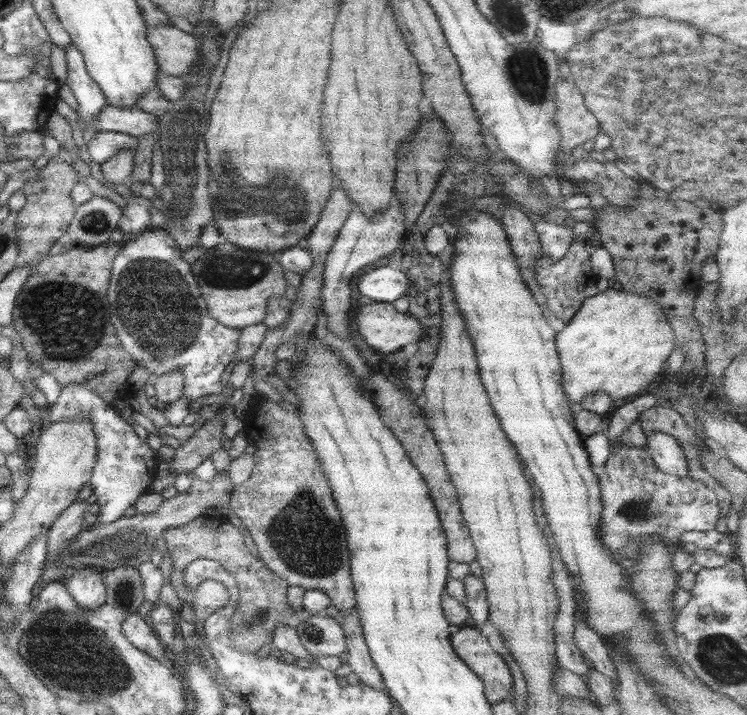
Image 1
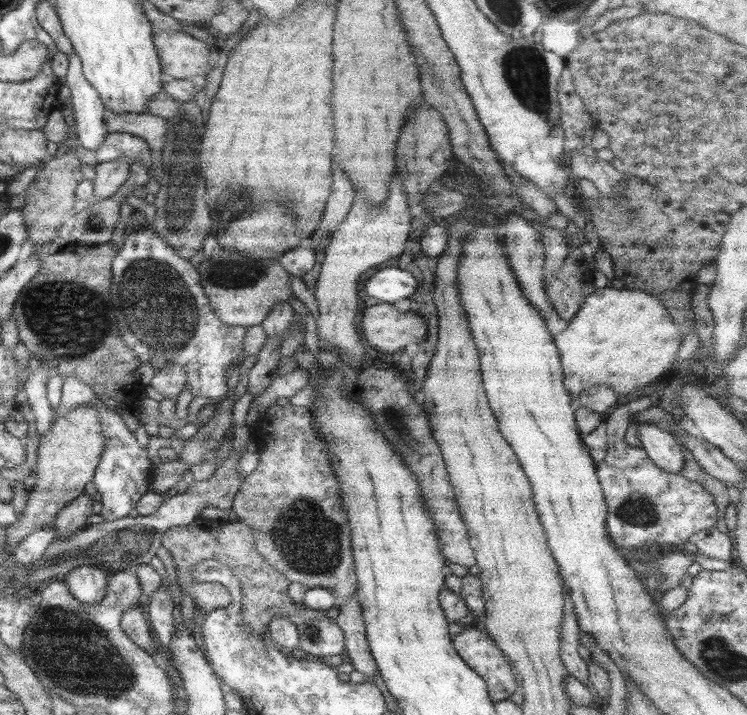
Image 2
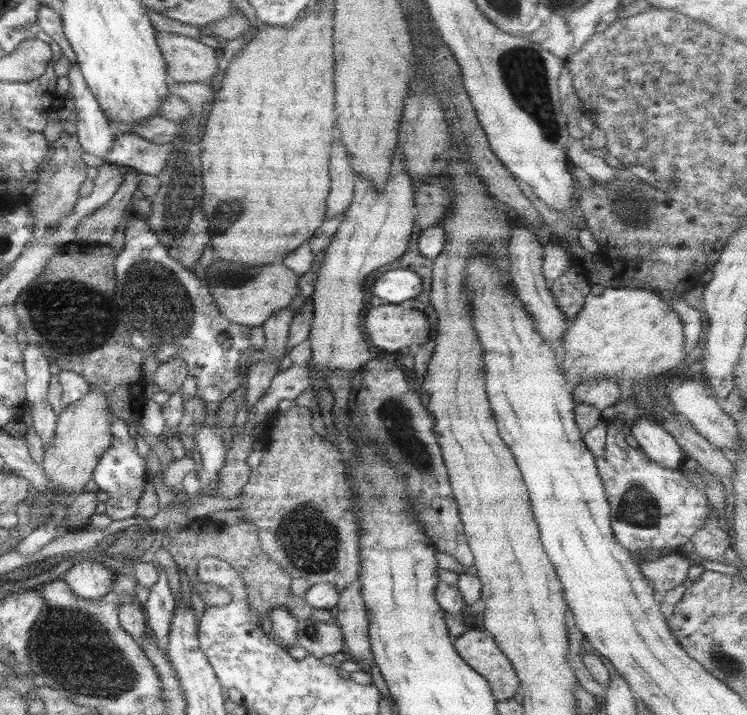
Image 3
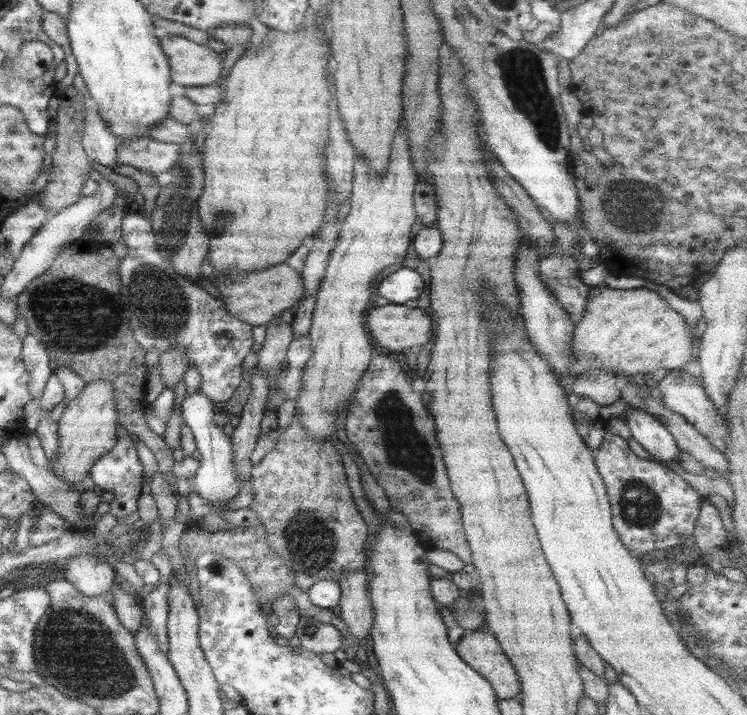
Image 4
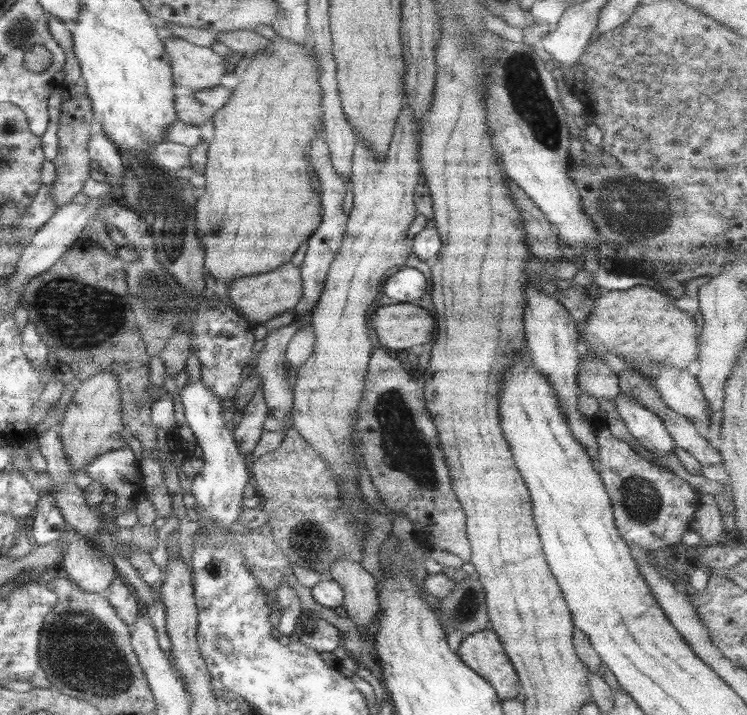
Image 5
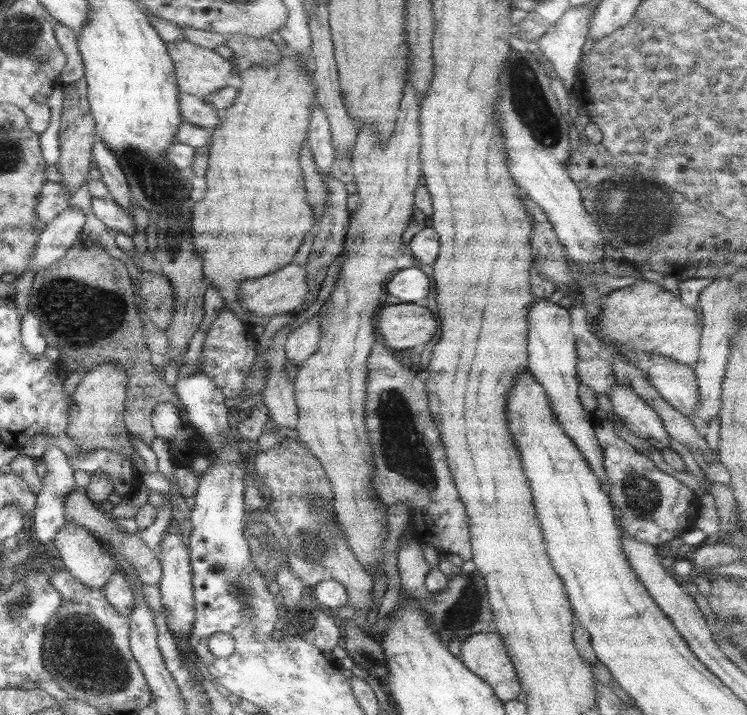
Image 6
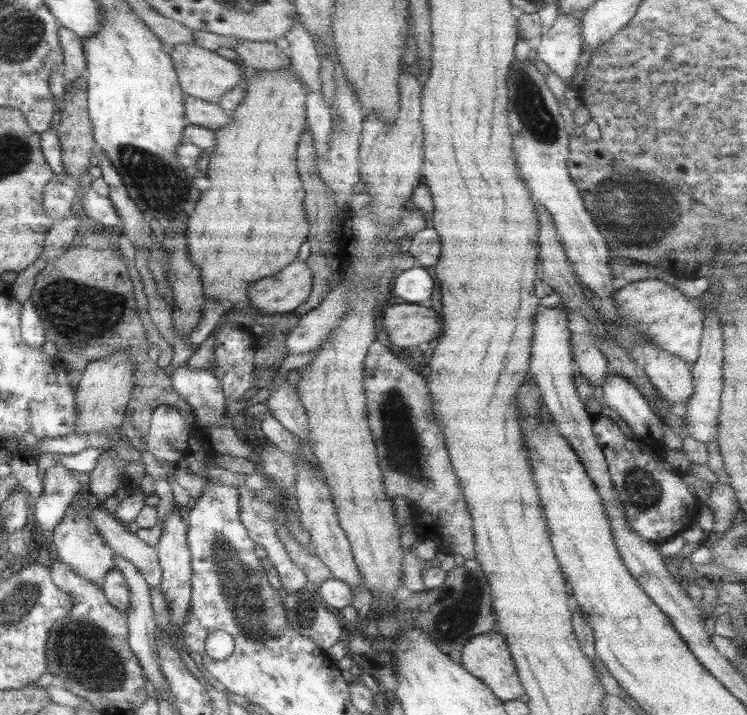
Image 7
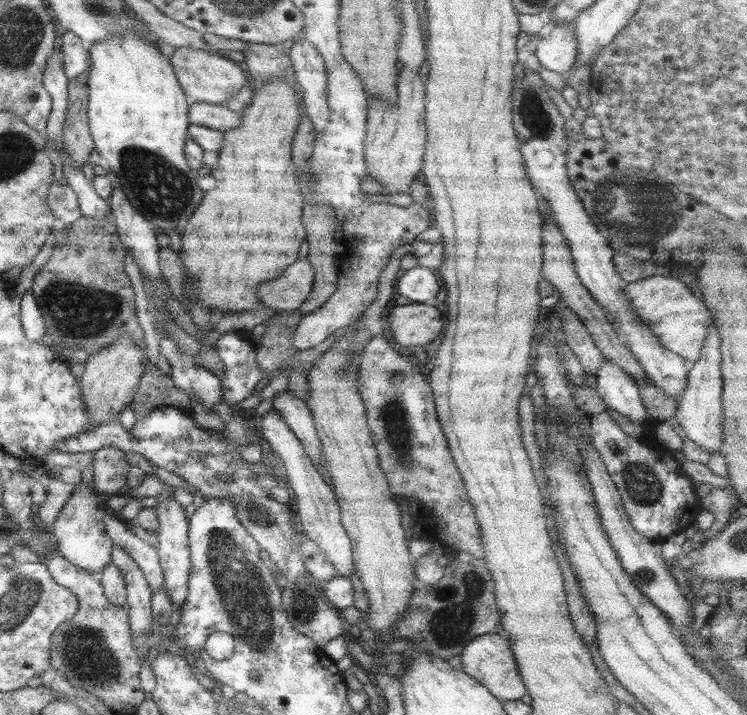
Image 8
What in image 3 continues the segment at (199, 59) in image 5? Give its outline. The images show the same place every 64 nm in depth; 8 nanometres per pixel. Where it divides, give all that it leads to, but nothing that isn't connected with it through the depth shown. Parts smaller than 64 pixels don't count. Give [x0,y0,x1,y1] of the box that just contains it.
[156,31,221,85]

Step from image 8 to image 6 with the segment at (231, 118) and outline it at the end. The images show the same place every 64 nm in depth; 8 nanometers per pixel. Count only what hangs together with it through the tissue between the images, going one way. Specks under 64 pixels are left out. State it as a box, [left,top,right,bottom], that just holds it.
[178,90,220,128]

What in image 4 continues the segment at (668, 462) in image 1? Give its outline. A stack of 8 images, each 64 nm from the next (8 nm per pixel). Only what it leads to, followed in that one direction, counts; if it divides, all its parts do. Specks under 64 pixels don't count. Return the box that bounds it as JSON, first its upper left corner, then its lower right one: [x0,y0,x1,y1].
[625,409,680,461]

